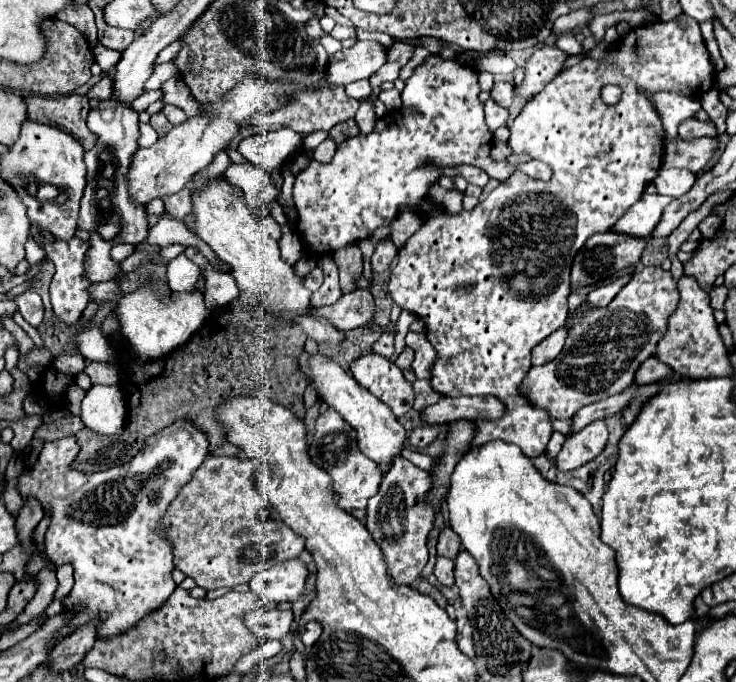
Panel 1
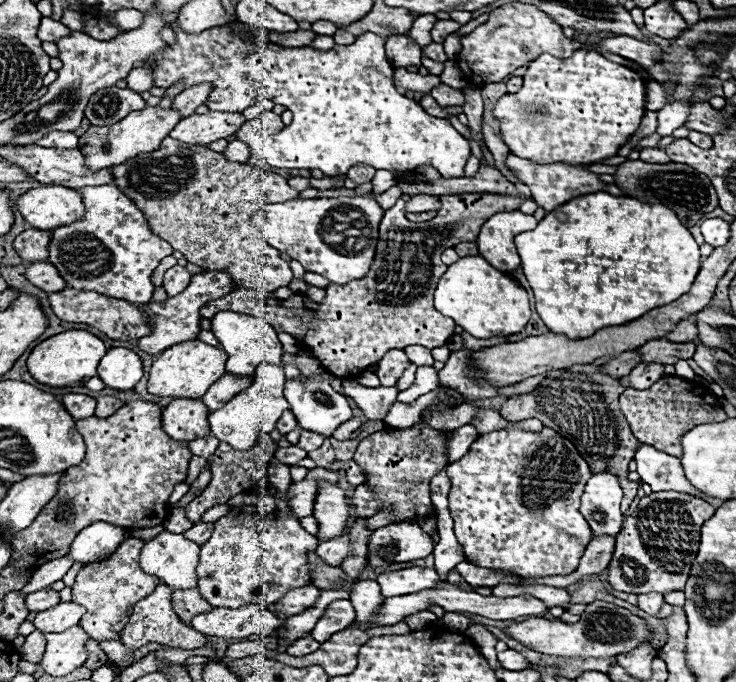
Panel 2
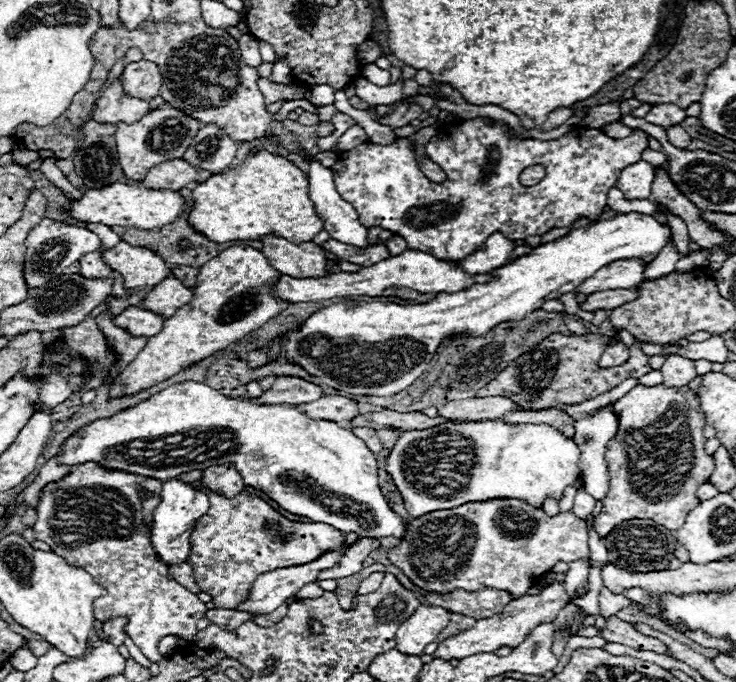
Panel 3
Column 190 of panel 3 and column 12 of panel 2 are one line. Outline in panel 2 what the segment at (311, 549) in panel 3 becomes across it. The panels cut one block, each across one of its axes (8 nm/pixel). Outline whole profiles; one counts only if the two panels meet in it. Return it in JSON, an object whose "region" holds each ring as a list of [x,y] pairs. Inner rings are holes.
{"region":[[[134,400],[124,404],[114,416],[108,418],[86,418],[76,422],[76,430],[84,436],[86,442],[86,456],[82,464],[66,470],[60,478],[60,488],[56,496],[42,508],[34,524],[30,528],[8,536],[10,546],[14,548],[8,566],[20,568],[20,572],[34,572],[42,564],[62,558],[70,552],[70,546],[76,534],[92,522],[104,520],[120,524],[122,528],[150,528],[160,526],[168,516],[168,496],[172,488],[186,480],[186,468],[190,462],[190,450],[184,441],[172,440],[162,430],[158,420],[158,406],[154,402]]]}

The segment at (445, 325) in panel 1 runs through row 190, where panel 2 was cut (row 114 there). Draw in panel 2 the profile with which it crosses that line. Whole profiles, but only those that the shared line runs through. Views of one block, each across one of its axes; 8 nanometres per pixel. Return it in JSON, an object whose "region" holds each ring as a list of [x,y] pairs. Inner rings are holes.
{"region":[[[578,50],[566,60],[542,54],[528,66],[522,90],[500,96],[492,116],[498,120],[498,130],[506,146],[516,156],[528,158],[534,164],[590,164],[600,162],[606,156],[614,156],[628,136],[640,126],[640,120],[646,112],[644,94],[644,80],[634,70],[610,62],[594,50]]]}

